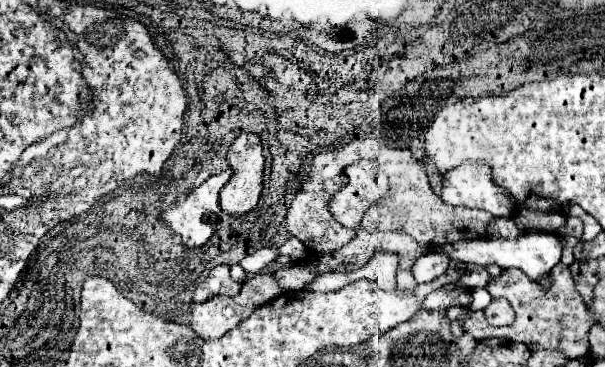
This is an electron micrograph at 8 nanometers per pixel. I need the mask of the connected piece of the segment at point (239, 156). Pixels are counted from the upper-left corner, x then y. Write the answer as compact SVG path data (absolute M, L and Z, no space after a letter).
M240 134L232 146L228 148L226 154L226 162L232 168L232 178L230 182L222 188L220 192L220 208L230 214L230 216L242 216L246 212L250 212L258 200L260 200L260 192L262 192L262 176L264 176L264 154L262 154L262 144L260 138L256 134Z

